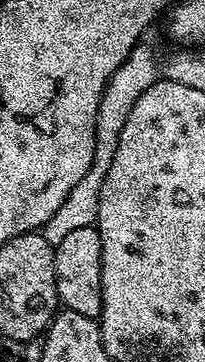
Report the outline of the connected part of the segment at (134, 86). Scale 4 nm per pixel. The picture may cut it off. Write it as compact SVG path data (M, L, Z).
M146 43L136 45L135 50L125 59L125 63L121 63L121 67L117 67L117 71L112 73L111 80L107 83L107 90L104 91L101 103L97 107L93 163L89 167L89 171L85 171L84 177L77 182L77 187L73 187L73 191L69 191L69 196L65 198L65 203L61 203L61 207L57 207L57 215L53 215L53 219L49 219L49 223L45 223L41 230L43 237L50 245L59 245L61 239L65 239L65 235L78 231L80 227L89 227L98 222L101 187L105 183L105 175L109 175L109 163L113 163L113 155L117 151L117 143L119 142L119 133L125 127L125 119L129 119L129 111L133 111L133 103L137 103L137 99L141 99L141 95L156 79L157 61L155 65L155 53Z

